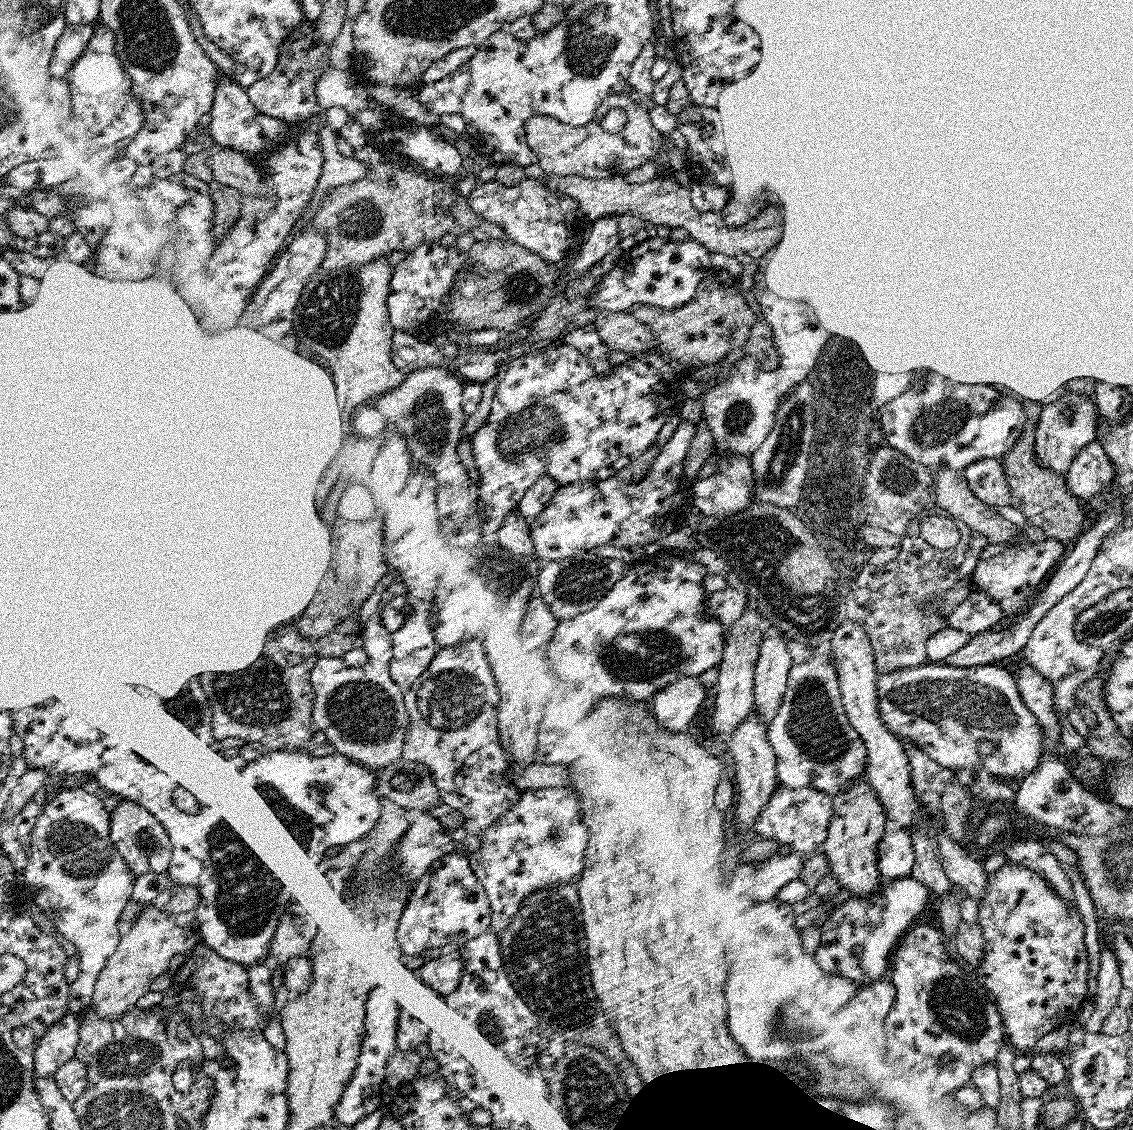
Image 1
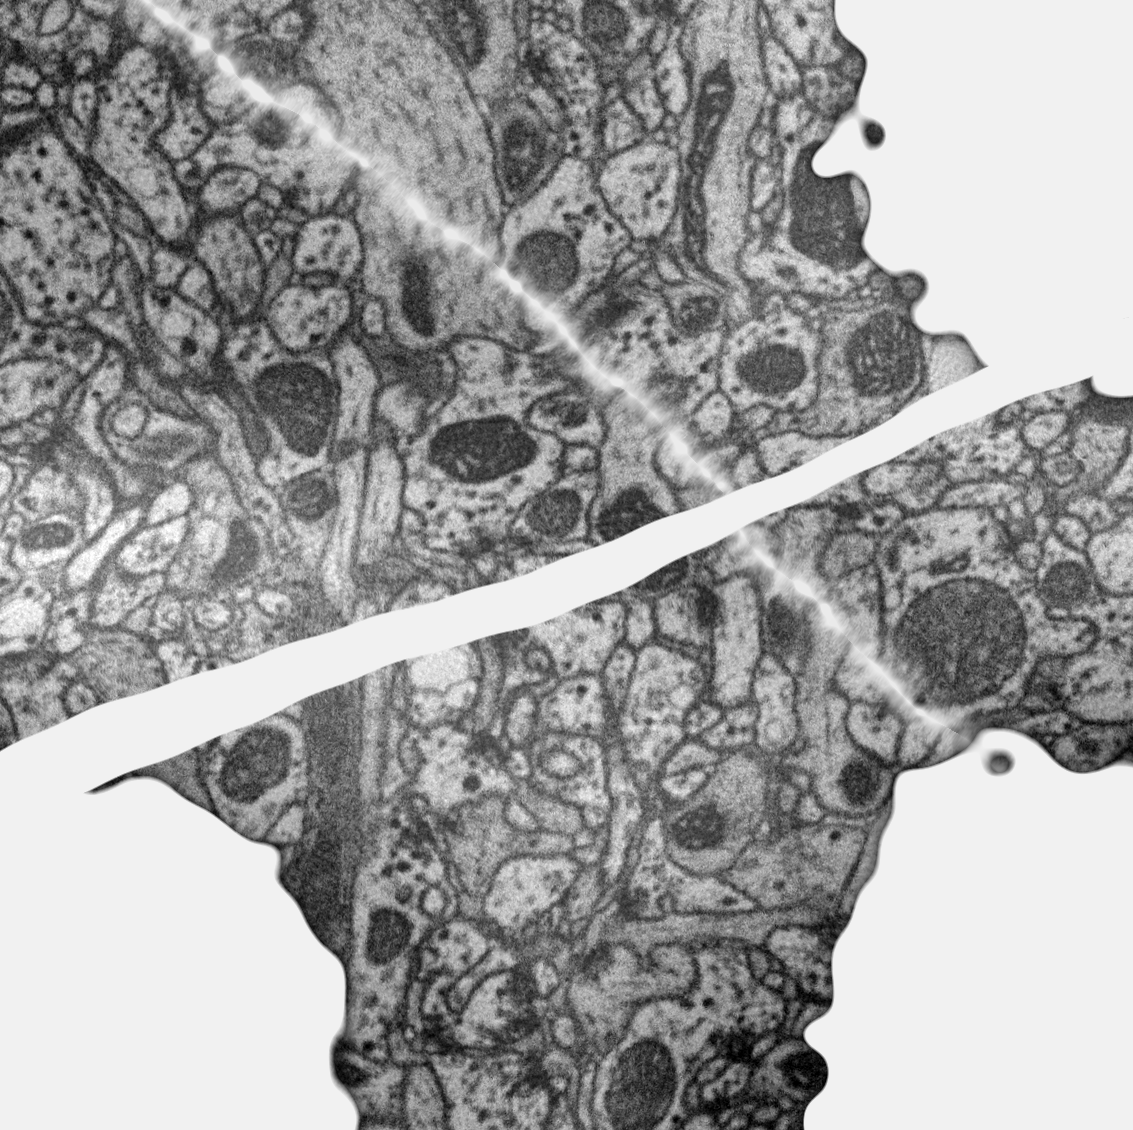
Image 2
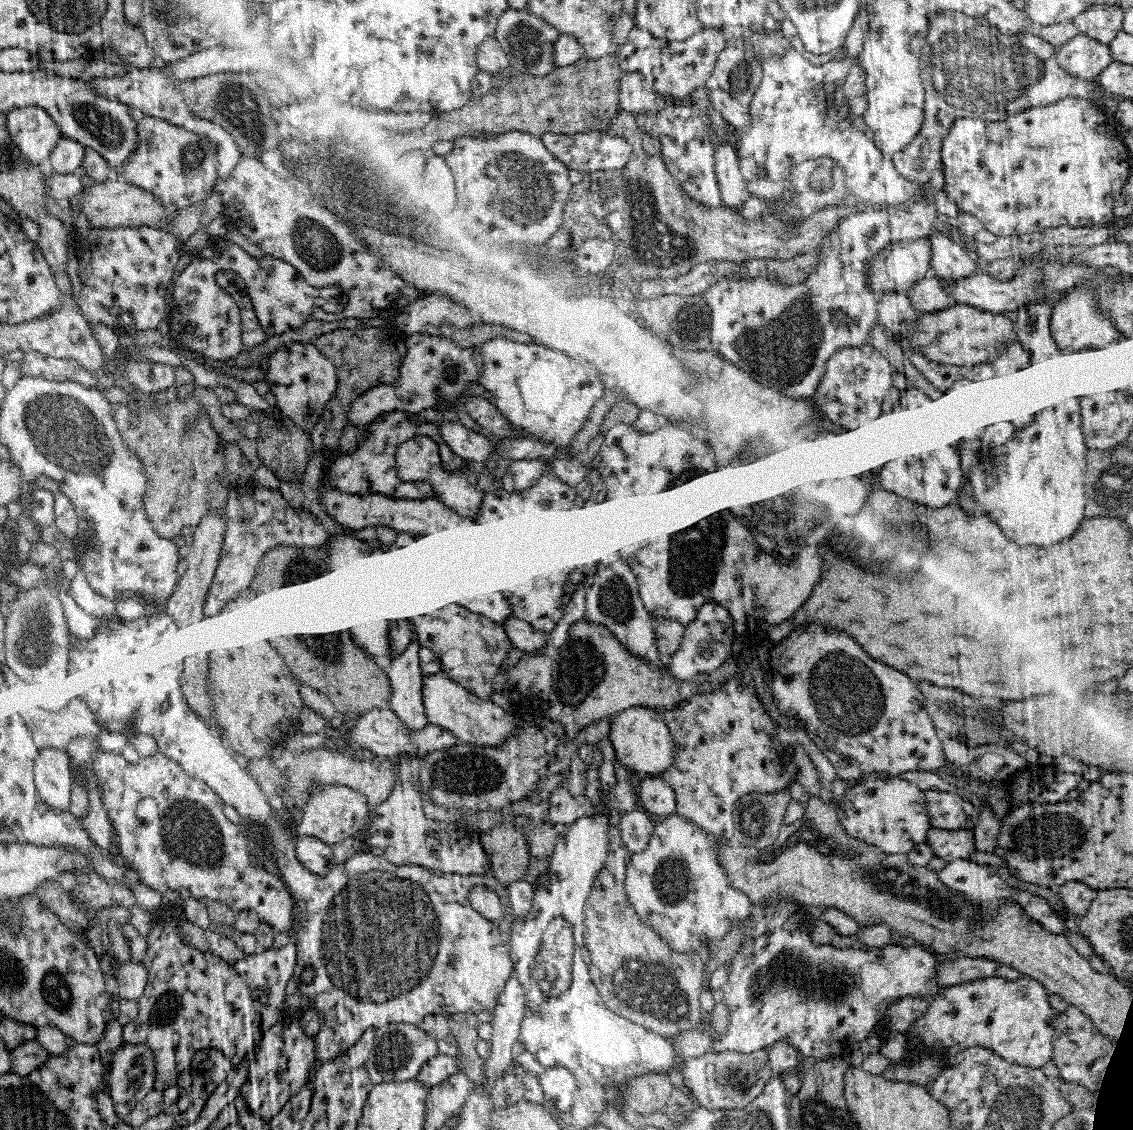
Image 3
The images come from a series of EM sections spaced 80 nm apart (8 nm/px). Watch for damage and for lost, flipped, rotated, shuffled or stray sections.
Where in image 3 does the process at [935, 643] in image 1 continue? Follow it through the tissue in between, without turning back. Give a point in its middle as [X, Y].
[733, 189]

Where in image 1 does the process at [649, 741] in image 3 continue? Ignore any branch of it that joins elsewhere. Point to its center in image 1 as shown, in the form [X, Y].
[464, 614]

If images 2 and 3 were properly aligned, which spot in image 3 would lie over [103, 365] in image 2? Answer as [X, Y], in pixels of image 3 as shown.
[889, 177]

